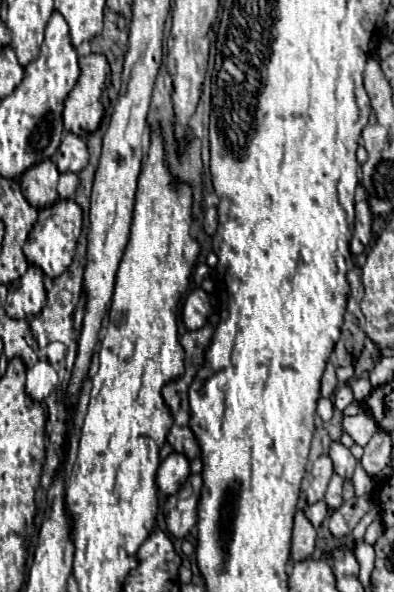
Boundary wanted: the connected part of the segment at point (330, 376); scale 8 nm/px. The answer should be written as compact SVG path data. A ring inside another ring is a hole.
M328 363L322 377L322 397L332 397L334 389L336 389L336 373L334 373L334 365Z

